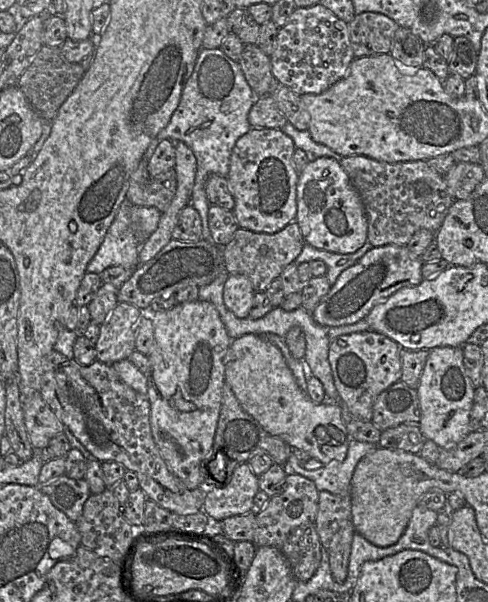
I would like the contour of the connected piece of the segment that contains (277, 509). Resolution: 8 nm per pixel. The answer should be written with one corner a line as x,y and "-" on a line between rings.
289,474
281,493
271,497
264,509
256,514
256,529
252,543
255,547
269,546
280,549
290,533
304,525
314,523
318,513
319,491
306,477

